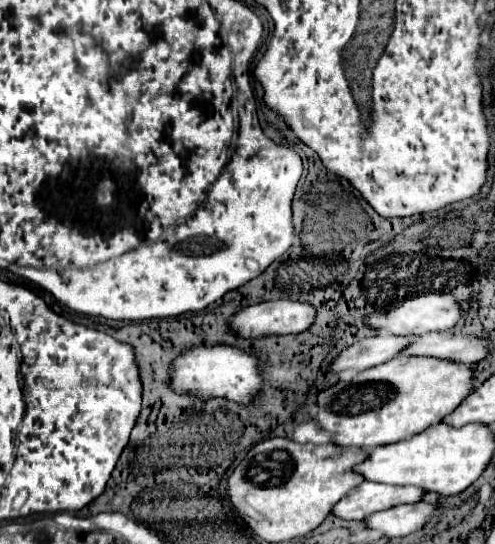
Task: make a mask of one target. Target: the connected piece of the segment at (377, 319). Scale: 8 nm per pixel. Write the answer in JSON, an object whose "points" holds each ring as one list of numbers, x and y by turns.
{"points":[[429,293,429,295,419,295,413,299,407,299,399,307,387,311,387,313,371,313,365,315,365,323,373,331,387,331,393,335,405,335,405,337,419,337,431,331,447,331,459,321,459,305,451,295,439,295,439,293]]}

